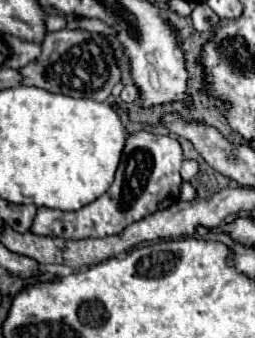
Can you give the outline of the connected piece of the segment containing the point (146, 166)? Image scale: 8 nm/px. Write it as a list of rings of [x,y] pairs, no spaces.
[[[151,132],[131,134],[125,142],[115,182],[103,196],[99,196],[95,202],[75,212],[57,212],[49,208],[39,208],[31,232],[37,236],[57,236],[69,240],[105,238],[119,234],[129,224],[161,208],[169,208],[179,200],[179,186],[183,182],[179,176],[181,162],[183,162],[183,152],[177,140],[167,136],[157,136]]]

